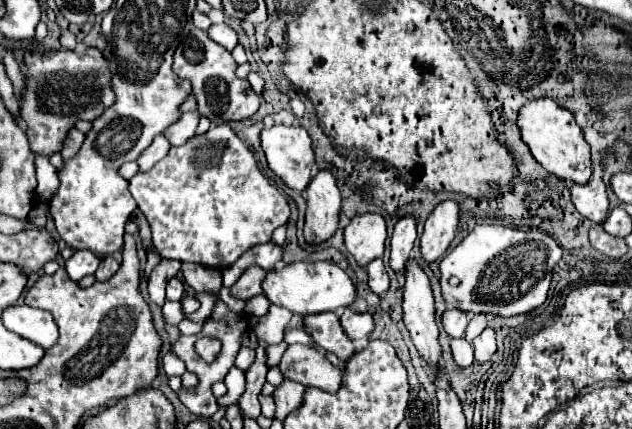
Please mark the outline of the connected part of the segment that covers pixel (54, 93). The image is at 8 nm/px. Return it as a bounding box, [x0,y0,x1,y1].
[19,47,115,157]

